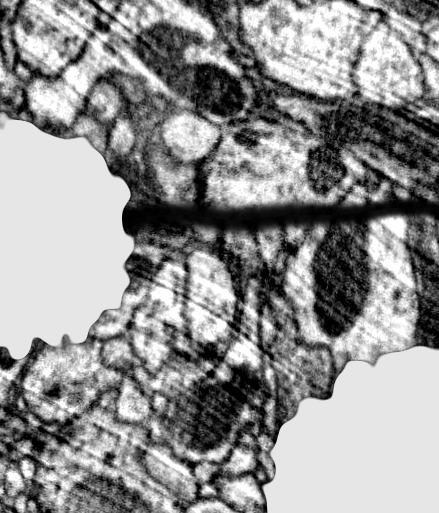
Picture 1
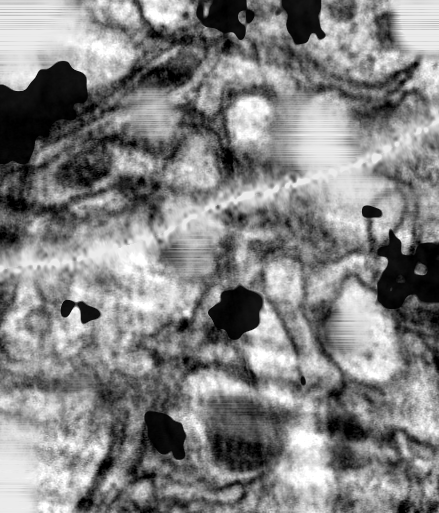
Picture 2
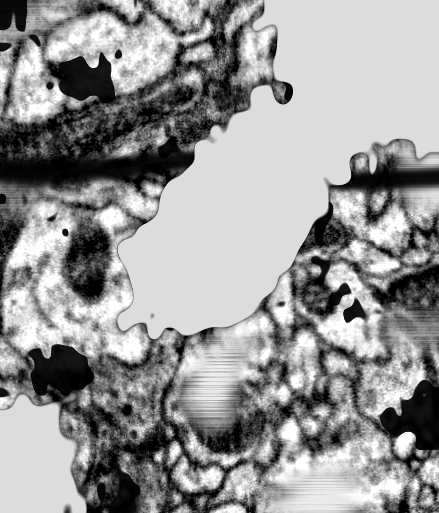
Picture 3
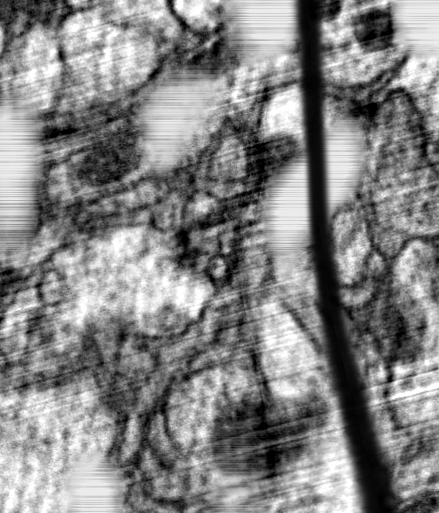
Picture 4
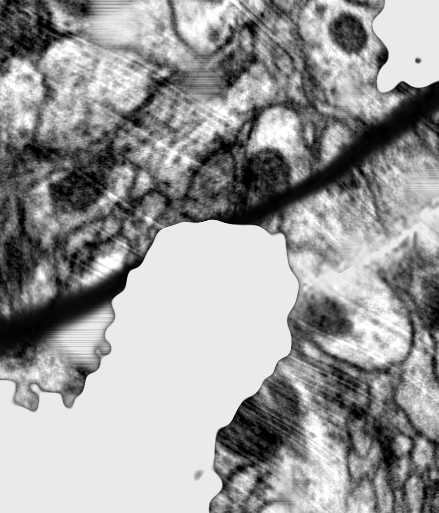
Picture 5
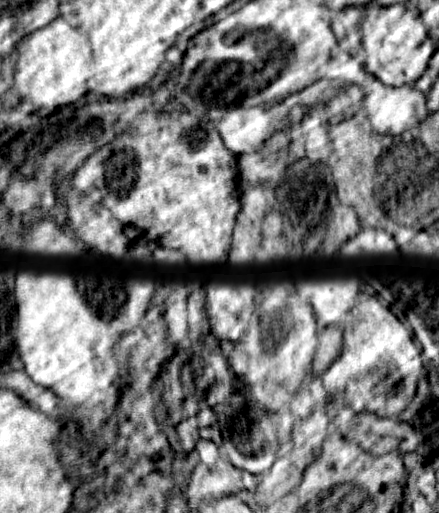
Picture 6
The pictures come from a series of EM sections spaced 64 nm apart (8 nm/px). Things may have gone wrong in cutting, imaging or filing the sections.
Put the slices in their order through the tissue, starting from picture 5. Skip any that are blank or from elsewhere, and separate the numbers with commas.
5, 4, 2, 3, 1, 6

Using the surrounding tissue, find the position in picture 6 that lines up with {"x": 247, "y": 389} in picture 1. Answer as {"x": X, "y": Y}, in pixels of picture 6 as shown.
{"x": 200, "y": 382}

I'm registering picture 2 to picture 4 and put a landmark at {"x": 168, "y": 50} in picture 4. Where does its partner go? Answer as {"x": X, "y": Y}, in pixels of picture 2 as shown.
{"x": 138, "y": 56}

